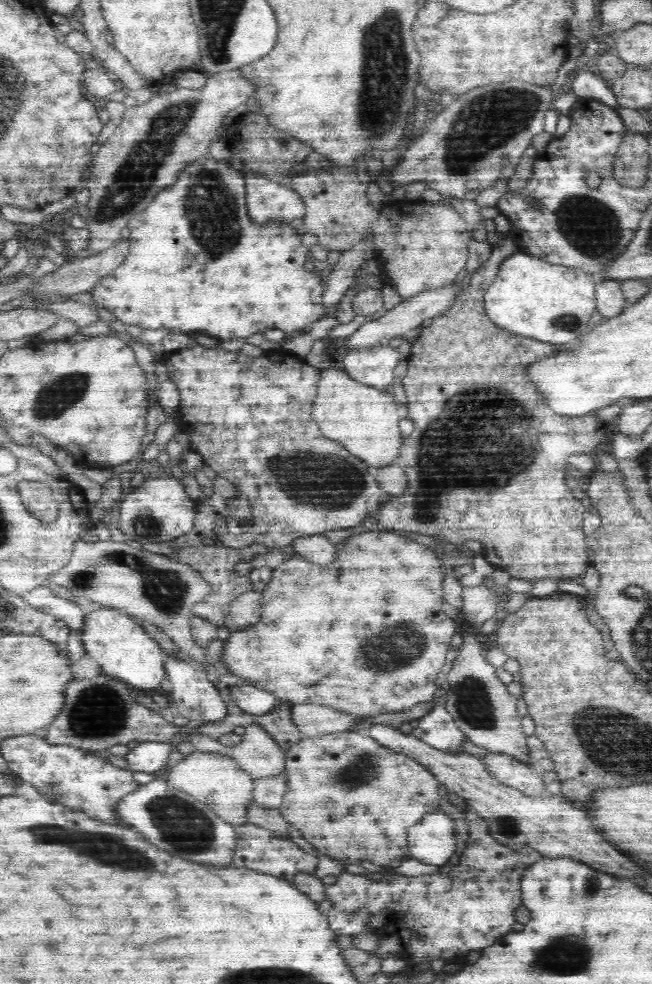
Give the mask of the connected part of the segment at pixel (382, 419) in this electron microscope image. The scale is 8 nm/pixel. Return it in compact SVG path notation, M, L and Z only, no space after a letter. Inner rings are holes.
M338 359L331 360L329 366L322 365L321 368L324 370L322 370L322 376L316 386L318 394L312 402L312 420L320 426L322 434L332 440L340 440L344 448L348 448L354 456L365 460L372 468L394 461L401 445L401 434L398 428L400 417L396 413L400 404L395 401L394 394L390 389L384 390L354 380L348 371L339 365Z

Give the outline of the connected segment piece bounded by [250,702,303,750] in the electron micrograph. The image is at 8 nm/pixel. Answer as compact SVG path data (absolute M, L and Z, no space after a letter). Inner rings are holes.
M280 702L274 704L268 712L264 714L250 714L252 720L262 728L265 728L282 748L288 750L292 746L296 746L303 736L296 729L292 719L290 719L290 704Z

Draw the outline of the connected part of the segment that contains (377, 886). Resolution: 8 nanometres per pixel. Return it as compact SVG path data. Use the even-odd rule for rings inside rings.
M467 808L462 810L464 818L466 820L466 830L468 830L468 838L466 838L466 844L464 844L464 850L458 858L458 864L452 864L452 862L446 862L446 864L440 864L438 872L434 874L420 874L420 876L402 876L402 874L390 874L385 870L382 872L382 877L380 880L373 880L368 876L368 874L349 874L348 872L340 872L336 874L336 882L330 884L330 886L325 886L324 898L328 902L332 902L332 909L336 911L342 911L348 913L348 915L354 915L354 917L360 913L362 915L362 923L364 923L364 931L367 930L370 934L374 934L378 938L378 948L372 952L372 955L378 957L380 962L386 960L388 956L397 956L402 960L409 962L411 965L419 964L426 960L426 962L433 960L445 960L447 962L453 961L456 957L468 954L470 950L479 950L486 948L488 945L492 944L496 938L501 935L506 934L518 927L516 922L516 909L520 908L523 904L522 898L522 880L524 880L524 874L528 874L528 870L535 866L537 862L546 858L543 854L540 854L537 850L534 850L529 844L520 844L516 848L510 848L505 844L502 844L493 834L491 834L490 825L488 821L474 809Z

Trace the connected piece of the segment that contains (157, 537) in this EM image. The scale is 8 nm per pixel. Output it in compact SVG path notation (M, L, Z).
M175 477L146 478L140 487L129 489L121 501L118 514L119 528L127 539L137 540L146 546L170 538L175 539L193 530L195 503Z

